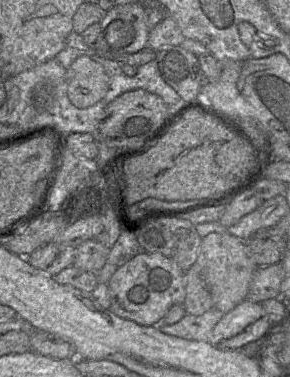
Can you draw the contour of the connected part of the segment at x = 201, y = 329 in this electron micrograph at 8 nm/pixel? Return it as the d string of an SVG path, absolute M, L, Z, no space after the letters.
M216 308L200 316L186 314L180 321L165 325L159 330L167 335L195 341L209 342L213 329L222 319L224 313Z

